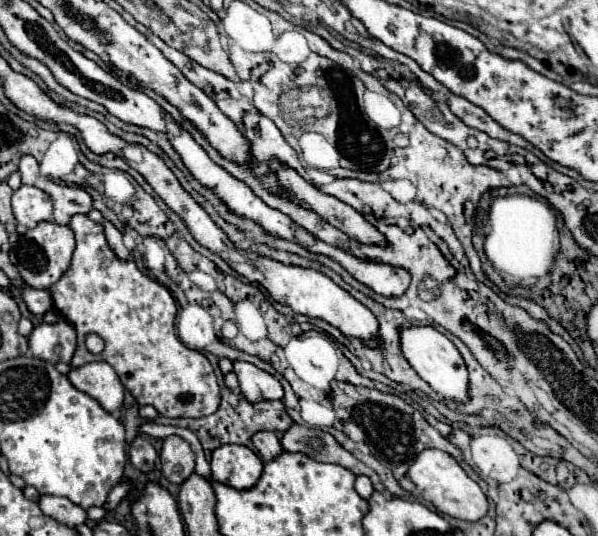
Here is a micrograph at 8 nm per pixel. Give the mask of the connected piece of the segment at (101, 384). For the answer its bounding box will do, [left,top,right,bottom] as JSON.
[69,362,125,414]

